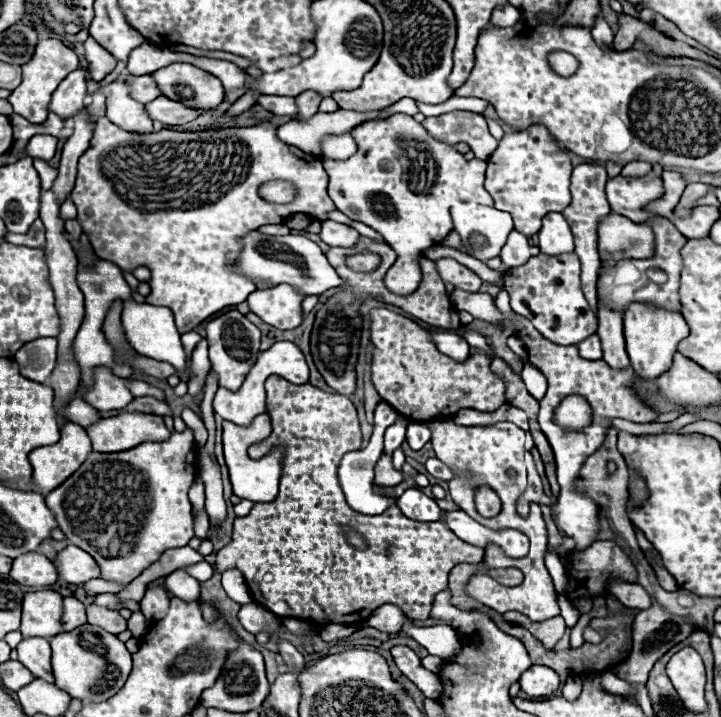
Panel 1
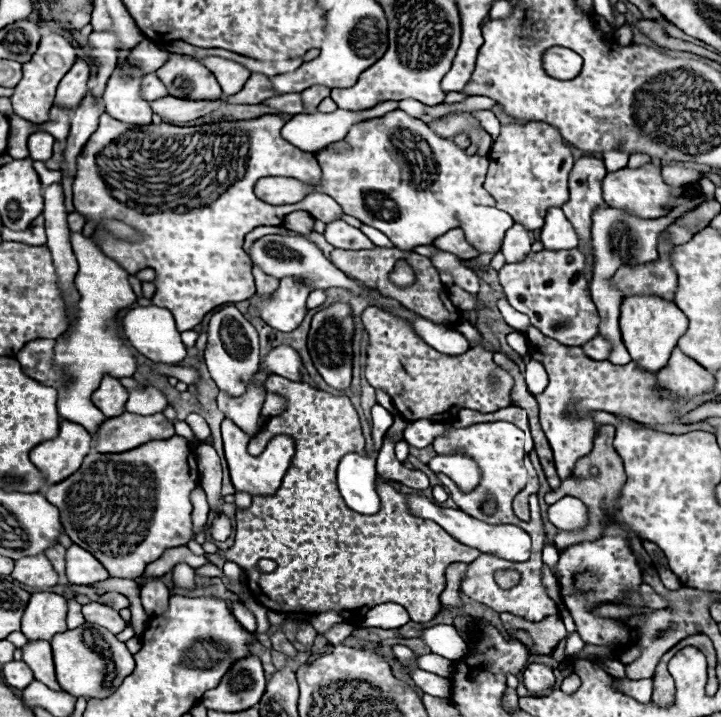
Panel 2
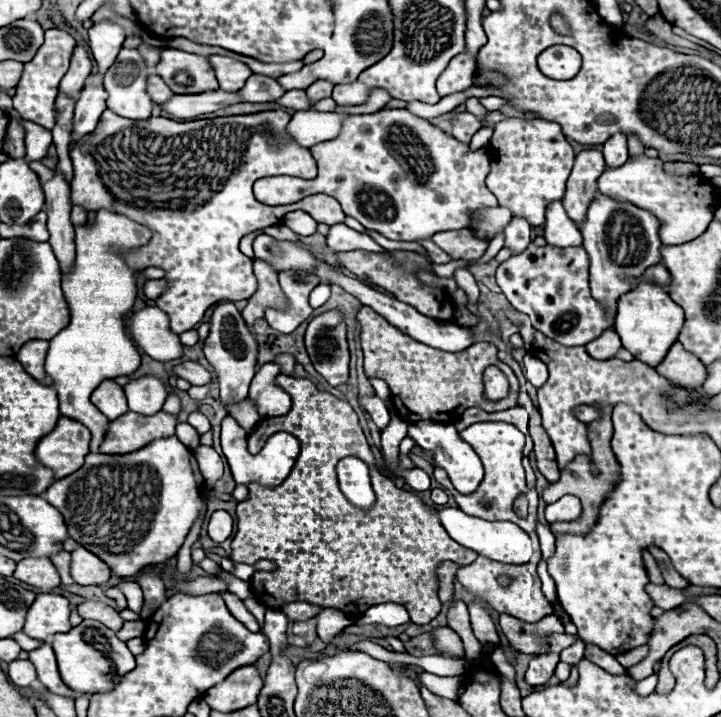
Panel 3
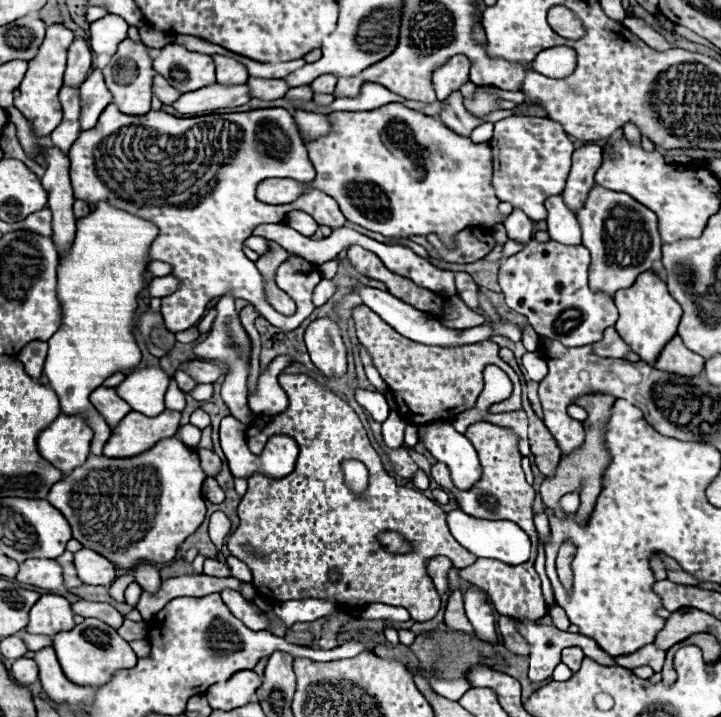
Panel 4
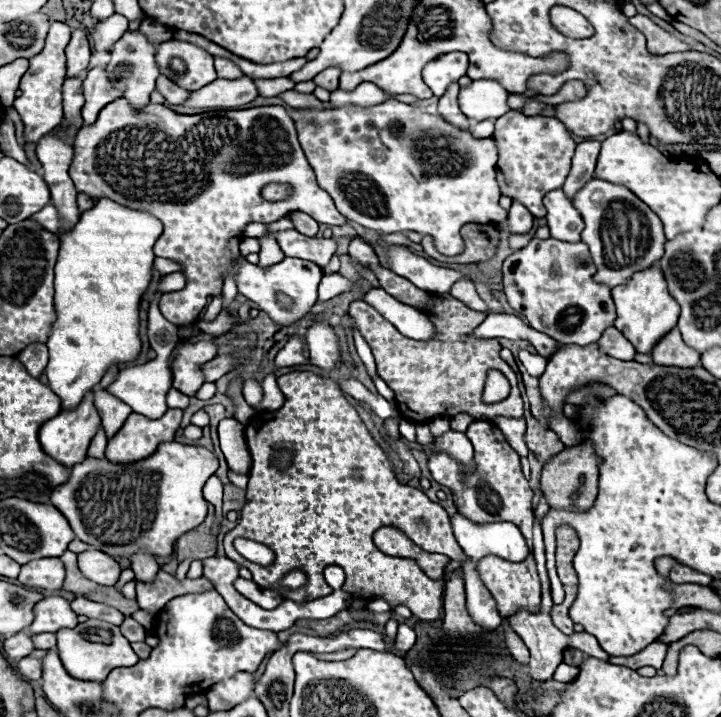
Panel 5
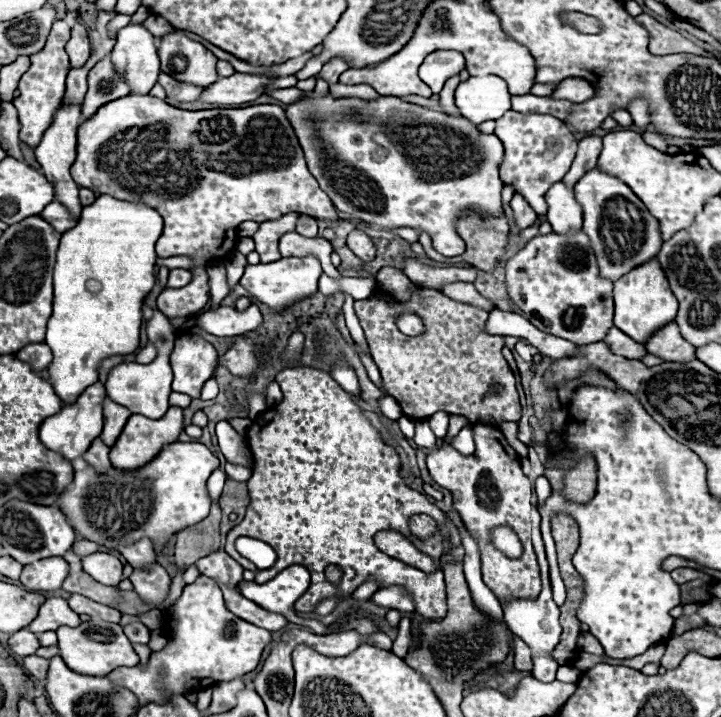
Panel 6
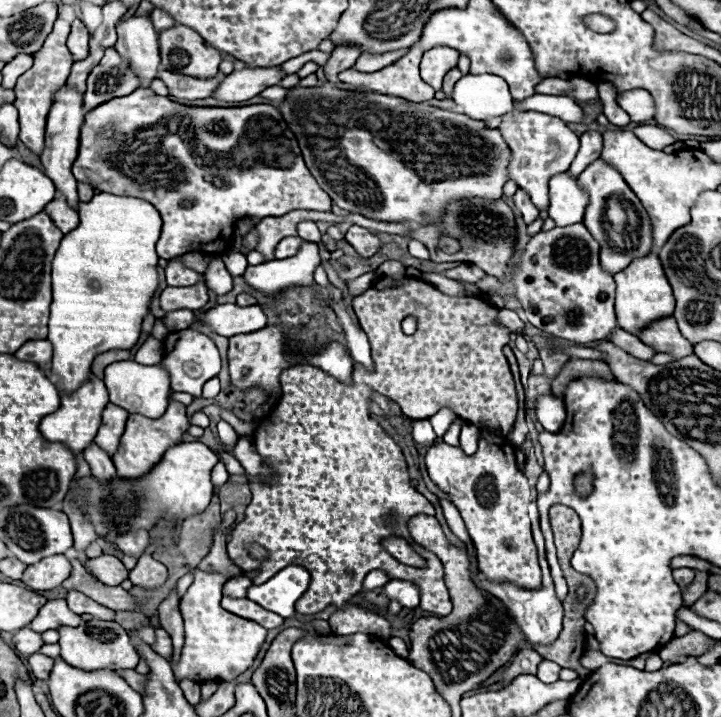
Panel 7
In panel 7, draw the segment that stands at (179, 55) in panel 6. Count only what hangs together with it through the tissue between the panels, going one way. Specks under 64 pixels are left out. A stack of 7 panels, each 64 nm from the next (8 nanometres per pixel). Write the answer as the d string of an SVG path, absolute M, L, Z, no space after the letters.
M174 24L160 32L162 66L172 72L194 78L212 78L218 74L222 54L206 44L206 40L192 28Z

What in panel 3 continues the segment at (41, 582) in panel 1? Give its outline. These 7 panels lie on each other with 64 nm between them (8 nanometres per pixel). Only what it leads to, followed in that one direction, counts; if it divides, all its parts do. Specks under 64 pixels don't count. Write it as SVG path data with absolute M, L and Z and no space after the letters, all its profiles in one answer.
M24 558L18 562L14 578L36 588L58 588L60 576L50 558Z

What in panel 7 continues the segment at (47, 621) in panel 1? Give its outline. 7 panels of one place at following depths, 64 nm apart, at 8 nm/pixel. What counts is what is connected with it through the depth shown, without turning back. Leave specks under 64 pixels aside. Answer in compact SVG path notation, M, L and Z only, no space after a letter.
M48 600L38 616L30 622L30 628L36 632L46 632L60 626L80 626L82 618L76 616L68 606L66 600Z

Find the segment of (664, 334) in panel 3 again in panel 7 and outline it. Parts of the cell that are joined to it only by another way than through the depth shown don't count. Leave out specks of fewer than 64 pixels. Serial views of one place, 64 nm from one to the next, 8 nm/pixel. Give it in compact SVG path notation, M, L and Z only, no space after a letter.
M648 252L648 256L642 256L640 260L628 264L628 268L620 270L614 276L614 280L616 280L616 318L622 330L638 334L638 330L644 328L648 322L672 316L674 296L656 252Z

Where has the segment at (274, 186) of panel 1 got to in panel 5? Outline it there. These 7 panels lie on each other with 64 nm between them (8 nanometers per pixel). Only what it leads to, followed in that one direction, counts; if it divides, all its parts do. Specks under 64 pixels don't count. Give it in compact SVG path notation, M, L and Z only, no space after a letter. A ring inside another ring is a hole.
M394 98L370 108L354 104L330 108L330 102L324 102L324 110L290 108L290 118L298 128L300 144L316 172L318 186L332 196L340 214L352 222L386 234L406 230L430 234L440 253L454 256L464 250L462 238L458 236L464 224L490 224L506 220L508 212L498 204L498 148L492 138L474 138L470 130L462 130L446 122L442 116L420 110L422 108L398 102ZM378 140L388 150L378 150ZM270 184L262 190L262 196L266 200L282 200L288 192L290 192L290 189L286 184Z

